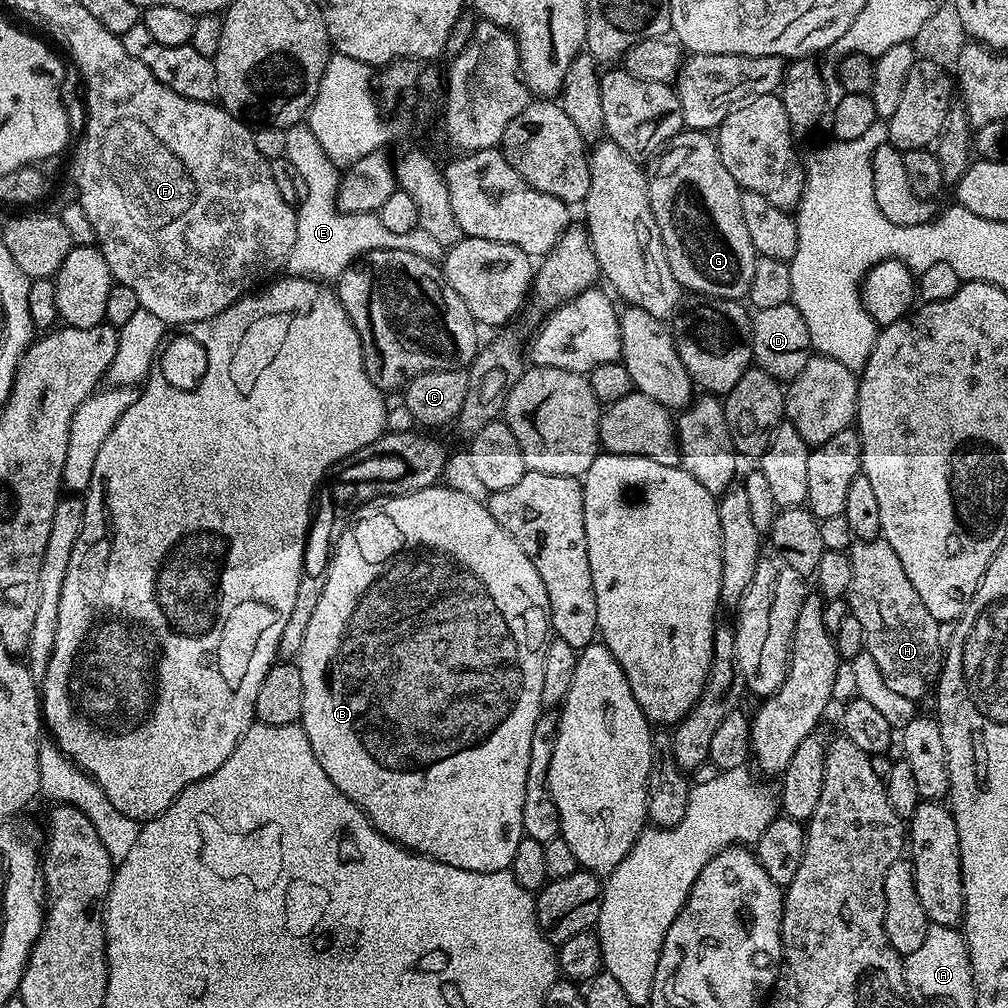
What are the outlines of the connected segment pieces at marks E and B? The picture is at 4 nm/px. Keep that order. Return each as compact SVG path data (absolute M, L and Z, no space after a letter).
M305 123L293 124L286 130L286 134L284 158L297 167L306 183L306 198L298 206L296 214L294 250L286 265L291 275L335 282L354 261L368 252L377 252L383 248L410 250L410 254L418 254L427 260L439 261L443 257L446 248L419 226L410 230L410 234L394 234L382 226L375 212L341 212L337 204L339 167L325 154L321 143Z
M433 486L403 492L401 496L379 496L377 500L371 500L361 504L355 509L354 518L345 523L340 531L340 537L336 540L336 546L332 549L332 561L328 563L328 577L326 586L322 586L322 598L318 598L318 607L314 609L314 615L306 626L306 638L302 638L302 650L298 657L298 667L302 674L302 714L299 723L304 726L306 738L310 738L310 750L314 750L314 758L318 758L322 770L326 770L326 778L350 798L358 807L366 813L368 821L374 825L386 838L390 838L395 844L408 848L411 852L419 852L421 856L430 856L432 859L442 862L446 866L458 866L458 870L470 870L471 872L503 872L511 869L514 850L518 850L518 842L524 837L522 826L522 806L526 798L526 774L530 770L530 738L534 738L534 726L540 721L542 715L542 658L546 658L546 646L550 639L550 617L548 615L548 599L546 598L546 586L542 586L542 578L538 578L538 570L534 570L534 562L494 522L487 503L483 500L469 498L467 494L458 494L458 490L450 490L447 486Z

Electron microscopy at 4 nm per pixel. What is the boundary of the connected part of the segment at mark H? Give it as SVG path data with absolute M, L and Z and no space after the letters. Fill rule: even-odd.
M882 538L874 540L861 540L853 543L850 549L852 558L852 581L847 594L847 602L850 614L858 618L862 625L864 635L864 651L874 658L878 670L882 670L882 678L890 690L902 694L902 698L910 698L917 702L923 701L924 695L935 689L936 681L940 678L940 671L944 669L944 654L946 651L945 641L940 635L941 621L926 610L922 598L918 598L918 590L910 582L906 575L906 569L894 554L894 546L890 546Z

